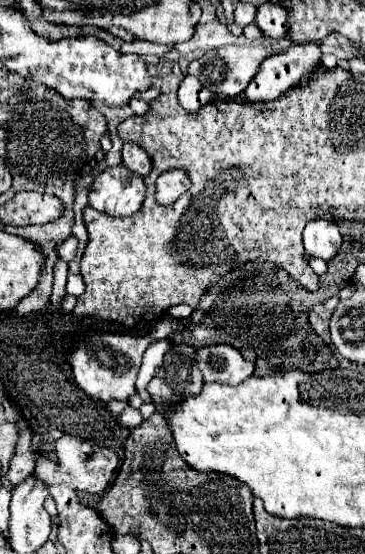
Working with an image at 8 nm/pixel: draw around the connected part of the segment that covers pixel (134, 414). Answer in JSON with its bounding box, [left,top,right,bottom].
[117,407,143,429]

